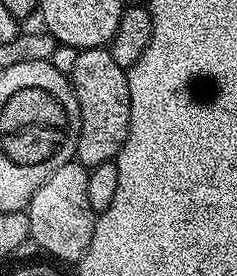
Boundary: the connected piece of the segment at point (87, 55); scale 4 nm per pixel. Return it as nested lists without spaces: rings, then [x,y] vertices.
[[[108,48],[82,50],[75,60],[71,85],[73,94],[77,97],[77,107],[81,117],[76,161],[90,168],[114,161],[127,140],[131,120],[131,96],[127,71],[119,68],[119,64],[115,64]]]

